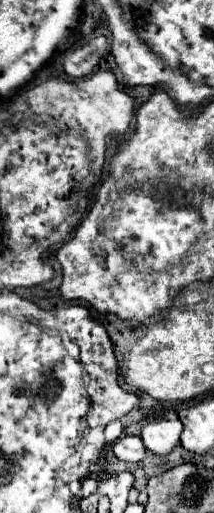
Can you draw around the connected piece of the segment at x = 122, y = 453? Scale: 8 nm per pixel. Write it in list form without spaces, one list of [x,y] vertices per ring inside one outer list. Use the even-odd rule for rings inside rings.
[[[122,435],[112,445],[112,451],[120,461],[126,461],[126,463],[140,463],[144,459],[144,455],[146,455],[146,447],[144,447],[142,439],[132,437],[132,435]]]

